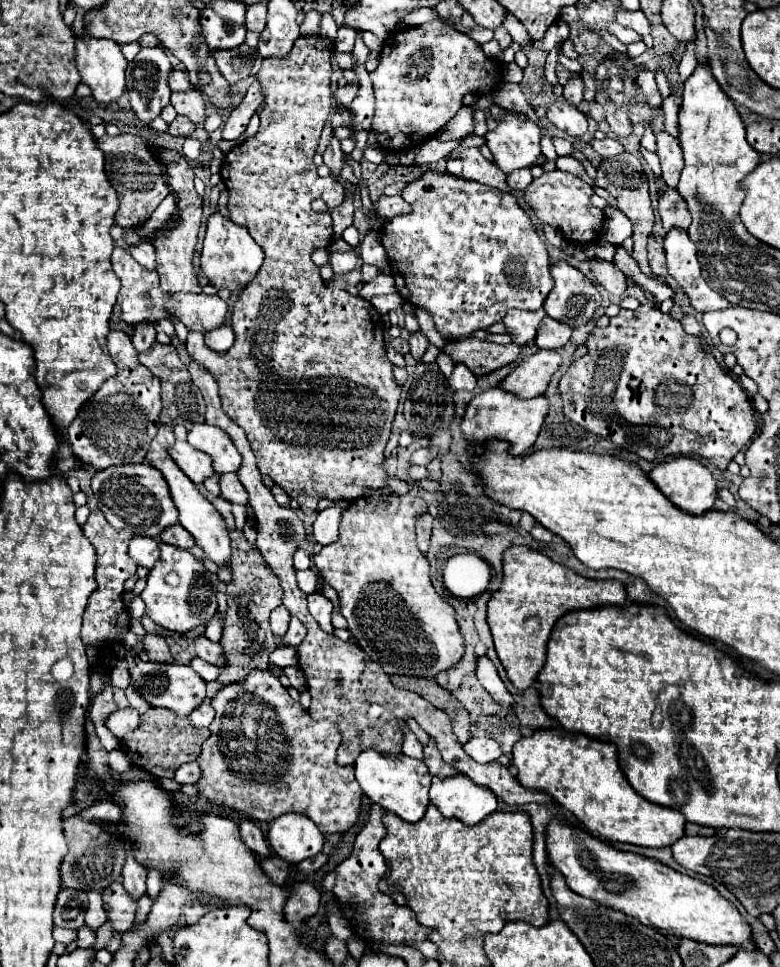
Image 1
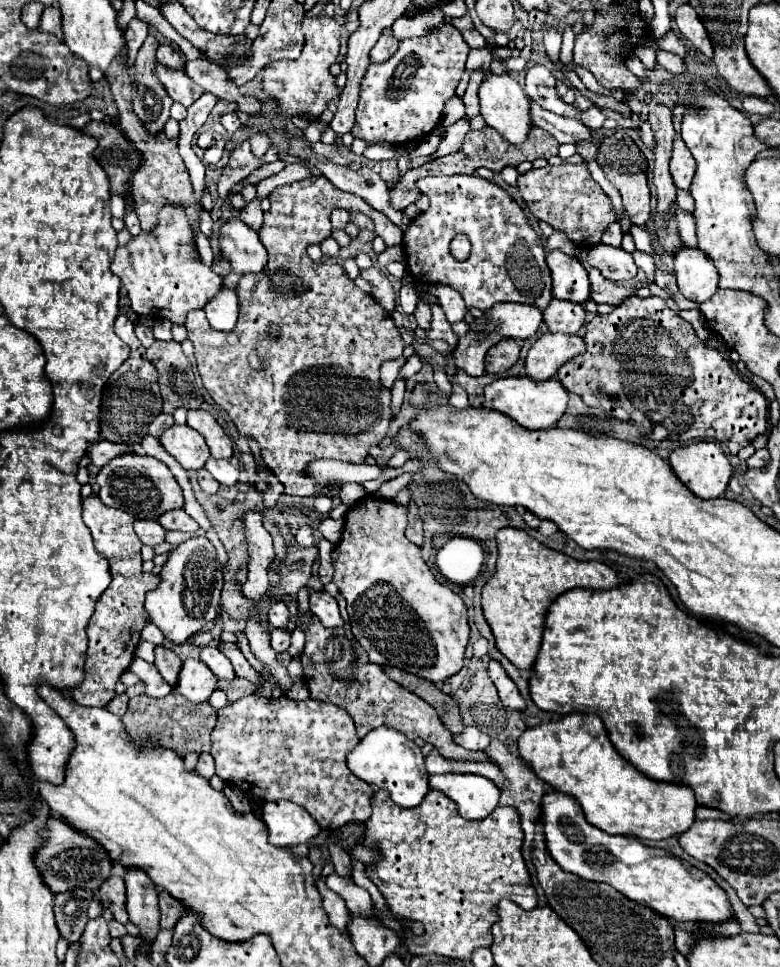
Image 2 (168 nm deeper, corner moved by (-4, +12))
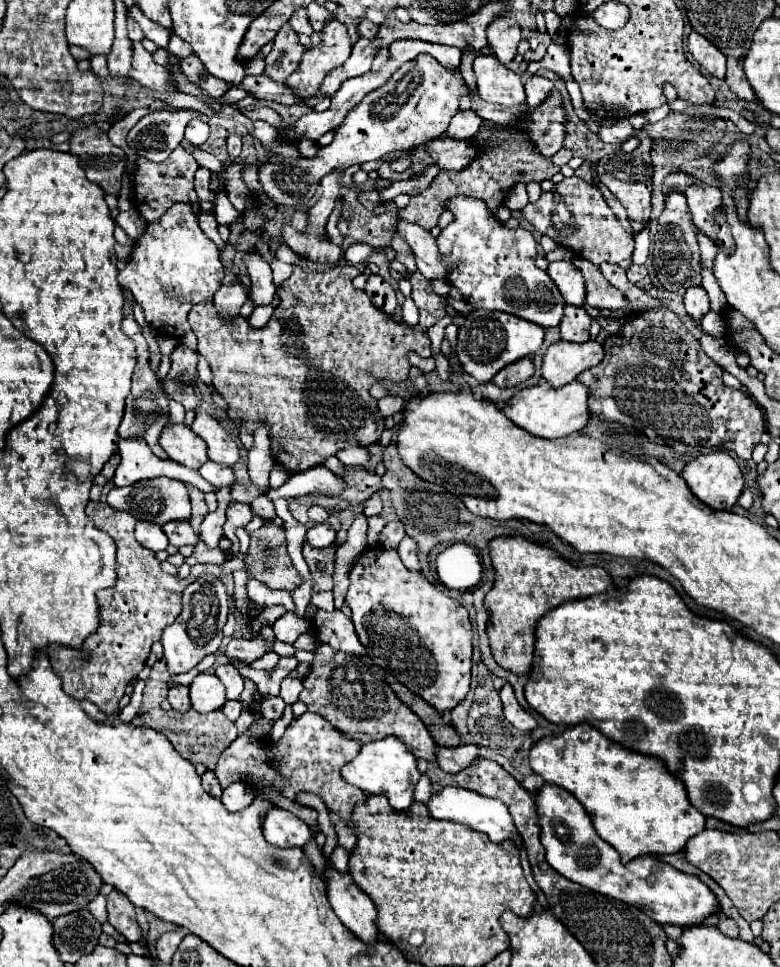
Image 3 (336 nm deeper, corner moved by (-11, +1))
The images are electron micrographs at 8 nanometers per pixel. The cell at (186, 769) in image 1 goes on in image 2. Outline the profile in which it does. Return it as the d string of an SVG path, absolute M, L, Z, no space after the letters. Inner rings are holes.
M201 753L199 755L199 761L197 761L197 767L195 771L205 777L205 779L211 779L213 773L215 773L215 763L213 763L213 757L209 753Z

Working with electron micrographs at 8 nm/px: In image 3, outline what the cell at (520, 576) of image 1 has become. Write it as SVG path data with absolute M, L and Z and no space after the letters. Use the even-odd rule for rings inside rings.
M498 536L490 542L490 558L494 566L494 586L484 598L484 606L488 610L488 638L490 638L490 648L494 660L504 668L514 674L528 674L532 666L532 654L534 654L534 628L538 618L542 618L546 612L552 608L558 608L562 602L568 600L578 600L578 598L588 598L594 594L602 594L612 586L610 574L600 568L600 566L572 566L564 558L556 554L556 550L534 544L522 536Z

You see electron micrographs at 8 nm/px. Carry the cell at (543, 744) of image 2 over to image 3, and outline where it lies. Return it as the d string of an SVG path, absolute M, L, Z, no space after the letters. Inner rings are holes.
M590 724L572 726L564 730L560 736L546 736L538 740L530 750L530 766L536 774L544 778L544 782L568 790L586 808L596 832L602 840L606 840L610 846L618 850L622 862L628 862L644 854L676 854L684 850L686 842L692 836L704 830L706 818L690 804L690 800L686 800L686 790L682 788L682 782L668 772L662 760L614 744Z

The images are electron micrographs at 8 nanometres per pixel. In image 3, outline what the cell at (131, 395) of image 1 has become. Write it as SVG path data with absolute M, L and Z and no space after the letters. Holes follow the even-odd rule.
M132 314L122 320L122 330L124 330L124 334L128 338L134 340L138 358L136 358L136 368L134 368L134 374L132 374L132 390L130 390L130 394L126 398L124 418L122 418L122 424L118 428L118 434L120 434L120 438L134 438L134 436L144 436L146 428L150 424L154 424L160 414L168 412L168 400L166 400L166 394L162 392L162 386L160 386L156 374L150 370L150 364L148 364L148 344L146 344L146 340L142 336L142 330L140 330L140 326L134 320Z

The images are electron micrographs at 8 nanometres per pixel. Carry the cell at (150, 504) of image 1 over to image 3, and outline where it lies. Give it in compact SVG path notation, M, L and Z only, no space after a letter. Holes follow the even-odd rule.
M154 478L154 480L140 480L138 484L126 486L126 488L114 488L110 490L106 502L116 508L130 512L136 520L146 520L154 524L166 524L172 520L188 520L190 518L190 498L188 490L182 482L172 478Z

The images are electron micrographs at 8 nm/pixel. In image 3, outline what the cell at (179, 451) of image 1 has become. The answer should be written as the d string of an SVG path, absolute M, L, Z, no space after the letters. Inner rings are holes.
M168 424L160 434L160 446L166 450L168 458L198 470L206 460L206 442L186 426L186 424Z

